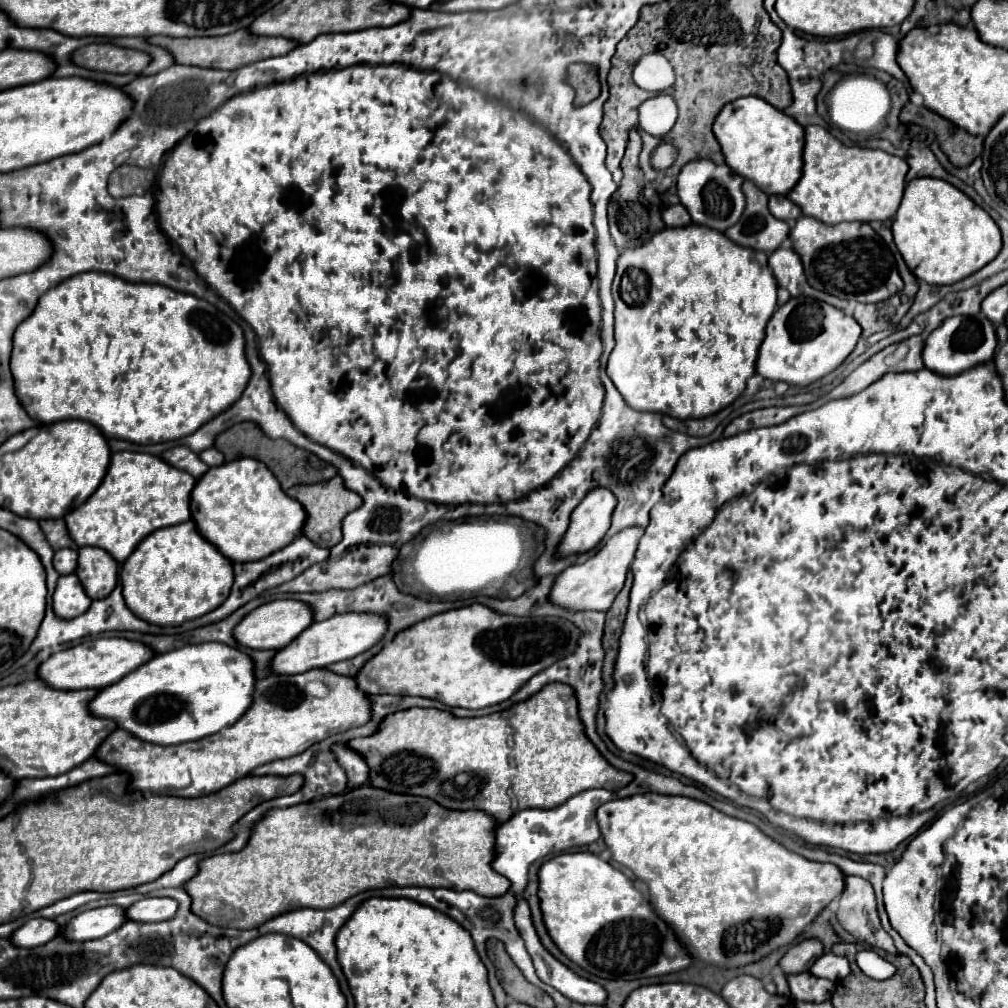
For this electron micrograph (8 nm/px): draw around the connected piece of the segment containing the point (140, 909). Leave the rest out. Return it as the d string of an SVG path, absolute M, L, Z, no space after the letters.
M147 897L125 909L125 917L137 923L155 923L173 917L177 905L169 897Z

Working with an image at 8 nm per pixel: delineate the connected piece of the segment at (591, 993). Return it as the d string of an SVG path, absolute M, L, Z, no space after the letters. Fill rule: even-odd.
M517 895L515 899L517 899L517 905L515 905L515 909L513 909L513 919L515 919L515 925L517 925L517 929L519 929L519 933L521 933L523 941L525 941L525 947L527 947L531 959L533 959L533 965L535 965L535 969L537 969L539 979L541 979L543 983L555 987L559 993L563 993L567 999L571 999L571 1001L575 1001L575 1003L601 1003L601 1005L603 1005L605 1001L591 1001L591 999L605 999L605 989L603 989L599 983L593 983L593 981L589 981L589 979L583 979L583 977L575 975L571 969L567 969L563 963L559 963L551 953L547 953L545 947L541 945L535 929L533 929L527 901L525 901L521 895Z

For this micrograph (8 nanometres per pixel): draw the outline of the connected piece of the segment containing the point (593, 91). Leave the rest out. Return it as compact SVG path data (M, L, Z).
M573 63L567 69L565 79L575 89L575 105L587 105L599 95L599 77L597 67L585 63Z

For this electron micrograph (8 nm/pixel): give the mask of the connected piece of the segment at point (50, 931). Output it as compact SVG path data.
M29 919L17 931L11 933L9 941L17 947L39 947L59 935L59 925L51 919Z

